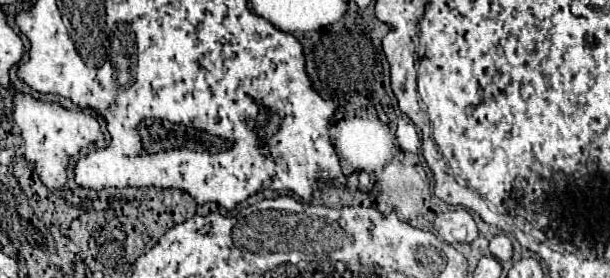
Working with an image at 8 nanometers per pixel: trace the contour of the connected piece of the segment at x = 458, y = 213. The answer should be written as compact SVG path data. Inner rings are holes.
M450 210L440 212L434 220L434 228L442 240L454 242L472 242L478 236L478 228L470 212L466 210Z

